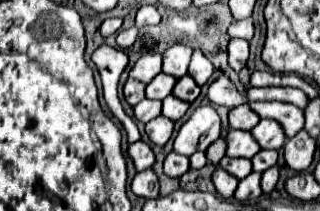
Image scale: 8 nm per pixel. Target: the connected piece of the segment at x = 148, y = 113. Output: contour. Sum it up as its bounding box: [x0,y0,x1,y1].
[134,99,162,123]

